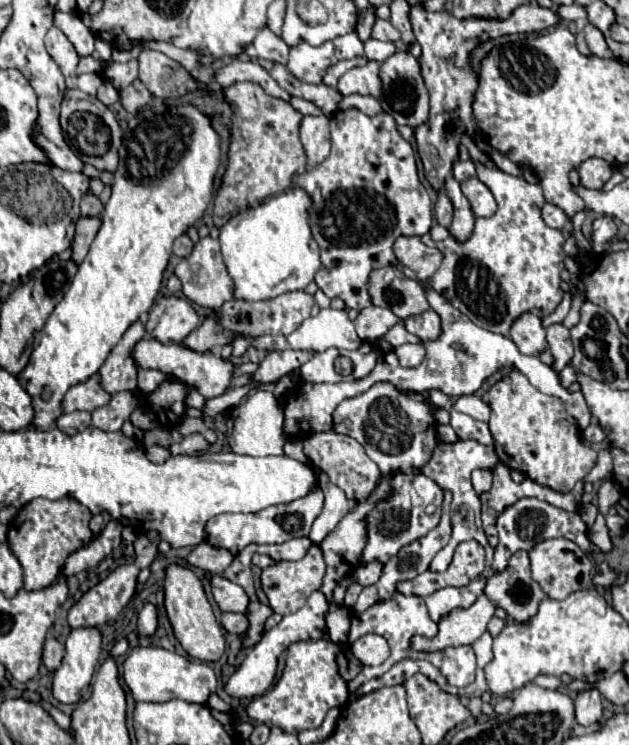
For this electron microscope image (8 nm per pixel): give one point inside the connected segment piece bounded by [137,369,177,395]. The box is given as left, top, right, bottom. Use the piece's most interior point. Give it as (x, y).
(149, 381)

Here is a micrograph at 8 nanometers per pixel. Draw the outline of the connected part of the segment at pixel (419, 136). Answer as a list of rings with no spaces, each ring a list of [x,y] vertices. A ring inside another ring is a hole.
[[[531,3],[517,7],[513,11],[511,19],[503,19],[503,21],[455,19],[453,15],[449,15],[445,11],[429,13],[423,7],[415,5],[415,7],[411,7],[411,23],[413,23],[413,33],[423,49],[419,63],[421,63],[423,79],[425,79],[429,95],[431,95],[429,121],[415,129],[415,139],[417,139],[419,157],[425,167],[425,177],[431,183],[431,187],[439,191],[445,183],[445,177],[451,173],[453,163],[459,159],[461,137],[469,135],[473,141],[477,137],[473,101],[475,101],[475,91],[479,87],[479,77],[471,69],[471,63],[469,63],[473,49],[479,43],[497,39],[507,33],[537,33],[543,29],[555,27],[561,23],[561,17],[557,15],[557,7],[543,9],[543,7],[531,5]]]

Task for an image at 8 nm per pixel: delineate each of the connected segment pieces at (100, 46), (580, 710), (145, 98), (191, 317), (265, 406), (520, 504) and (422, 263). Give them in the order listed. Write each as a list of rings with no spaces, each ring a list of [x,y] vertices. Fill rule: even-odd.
[[[97,39],[97,41],[95,41],[95,51],[93,51],[93,57],[95,57],[95,59],[109,61],[111,51],[113,51],[113,47],[111,47],[109,43],[105,43],[103,39]]]
[[[583,691],[575,697],[575,719],[579,725],[589,727],[599,723],[603,716],[603,697],[599,691]]]
[[[133,81],[129,87],[121,89],[119,93],[121,93],[121,103],[123,103],[125,111],[131,115],[135,115],[151,99],[151,93],[147,91],[147,87],[143,87],[141,81]]]
[[[169,295],[151,307],[145,331],[161,343],[181,343],[197,327],[199,315],[191,303],[179,295]]]
[[[253,391],[249,393],[249,397],[237,407],[237,419],[233,423],[233,431],[229,435],[229,445],[233,449],[233,453],[239,455],[283,455],[283,445],[287,441],[285,433],[283,433],[283,409],[279,407],[277,399],[273,397],[273,393],[269,391]]]
[[[519,499],[517,503],[513,503],[511,507],[507,507],[499,519],[497,519],[497,531],[499,531],[499,545],[495,547],[495,559],[493,559],[493,571],[505,571],[507,563],[511,559],[511,555],[519,549],[529,551],[531,547],[535,547],[541,541],[547,539],[569,539],[573,543],[577,543],[583,551],[589,551],[591,541],[587,537],[587,525],[583,523],[581,515],[563,511],[551,503],[539,501],[539,499]]]
[[[399,237],[395,241],[399,263],[413,269],[419,281],[429,281],[443,263],[443,253],[437,247],[427,247],[419,237]]]

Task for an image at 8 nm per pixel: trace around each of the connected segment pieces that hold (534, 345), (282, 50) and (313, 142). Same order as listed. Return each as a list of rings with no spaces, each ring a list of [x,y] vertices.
[[[521,315],[511,327],[511,339],[523,355],[539,355],[547,349],[545,327],[537,315]]]
[[[267,27],[263,31],[259,31],[259,35],[253,41],[253,47],[255,47],[257,57],[261,57],[261,59],[267,59],[267,61],[273,61],[273,63],[281,63],[281,65],[287,63],[289,47],[285,45],[285,41],[281,37],[271,33]]]
[[[307,115],[301,123],[301,143],[307,155],[307,171],[311,171],[319,163],[323,163],[331,151],[329,119],[325,115],[319,117]]]

